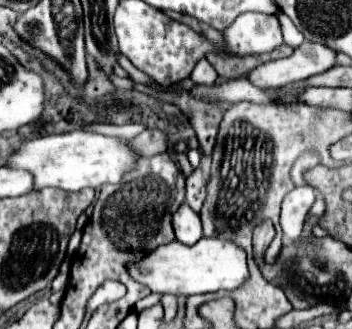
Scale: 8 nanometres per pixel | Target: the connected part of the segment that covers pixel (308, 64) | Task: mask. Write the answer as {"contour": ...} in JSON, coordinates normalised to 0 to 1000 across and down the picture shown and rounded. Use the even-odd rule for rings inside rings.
{"contour":[[[898,128],[852,134],[830,170],[795,182],[761,182],[705,219],[705,243],[727,267],[801,267],[830,249],[869,243],[892,225],[915,225],[949,201],[955,158]]]}

